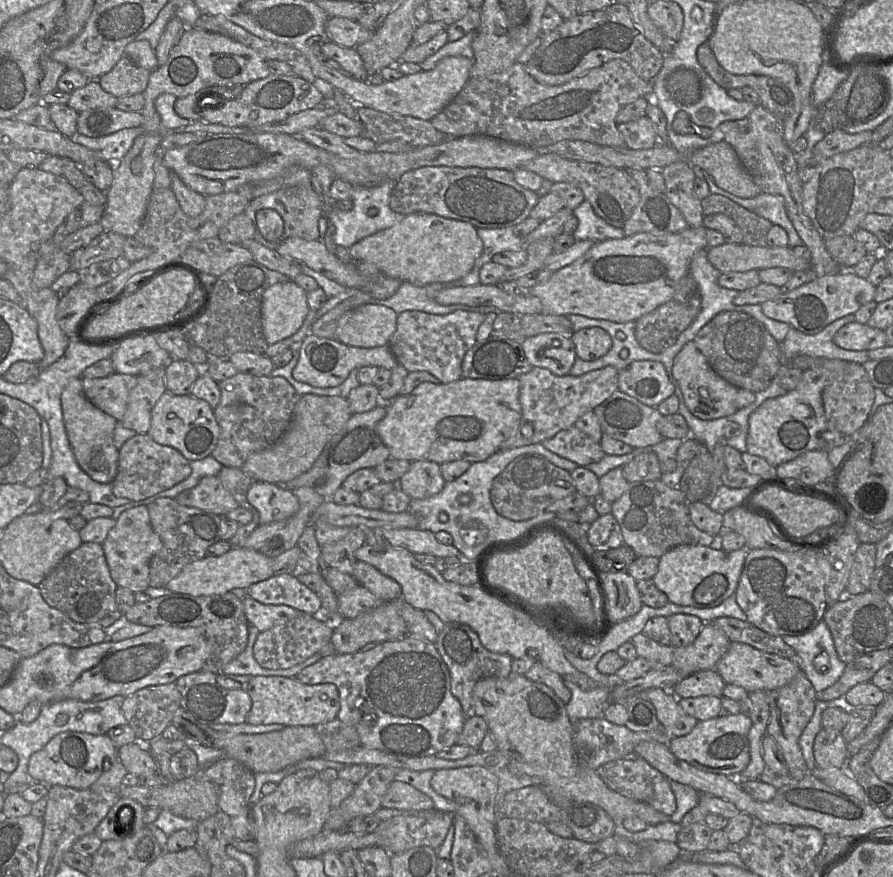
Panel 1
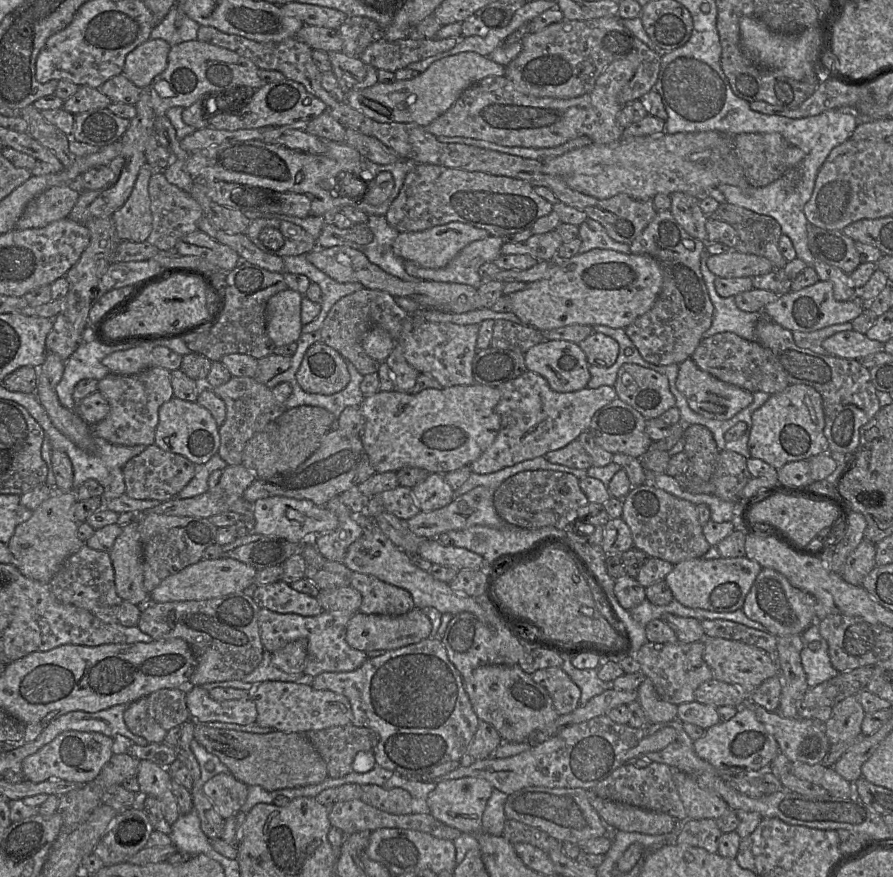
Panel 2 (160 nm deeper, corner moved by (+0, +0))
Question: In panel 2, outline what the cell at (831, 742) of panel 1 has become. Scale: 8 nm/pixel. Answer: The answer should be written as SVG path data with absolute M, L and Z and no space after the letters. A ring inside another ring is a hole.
M849 696L833 706L831 717L824 723L830 745L862 734L861 724L865 714L856 696Z

